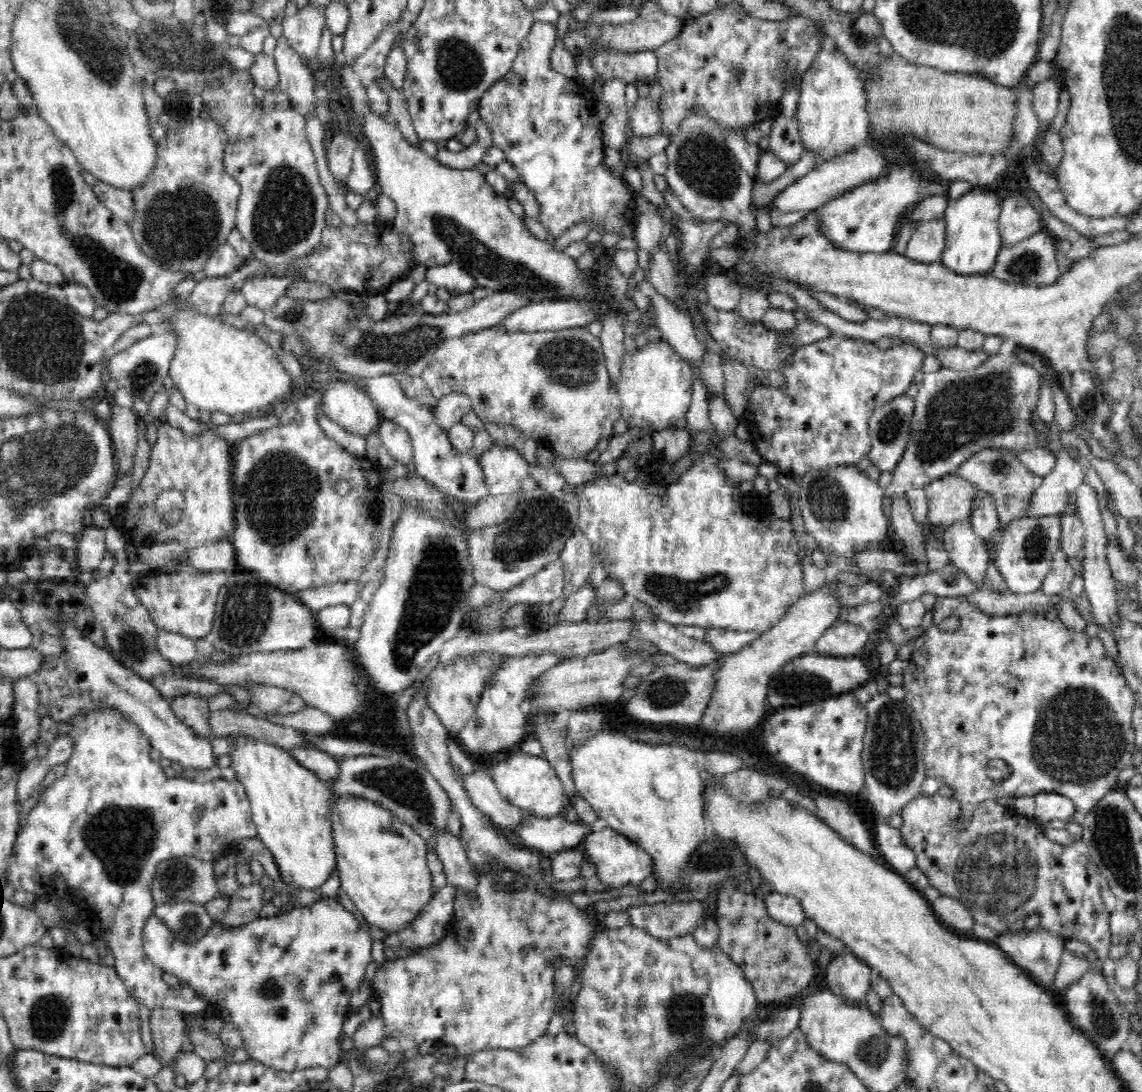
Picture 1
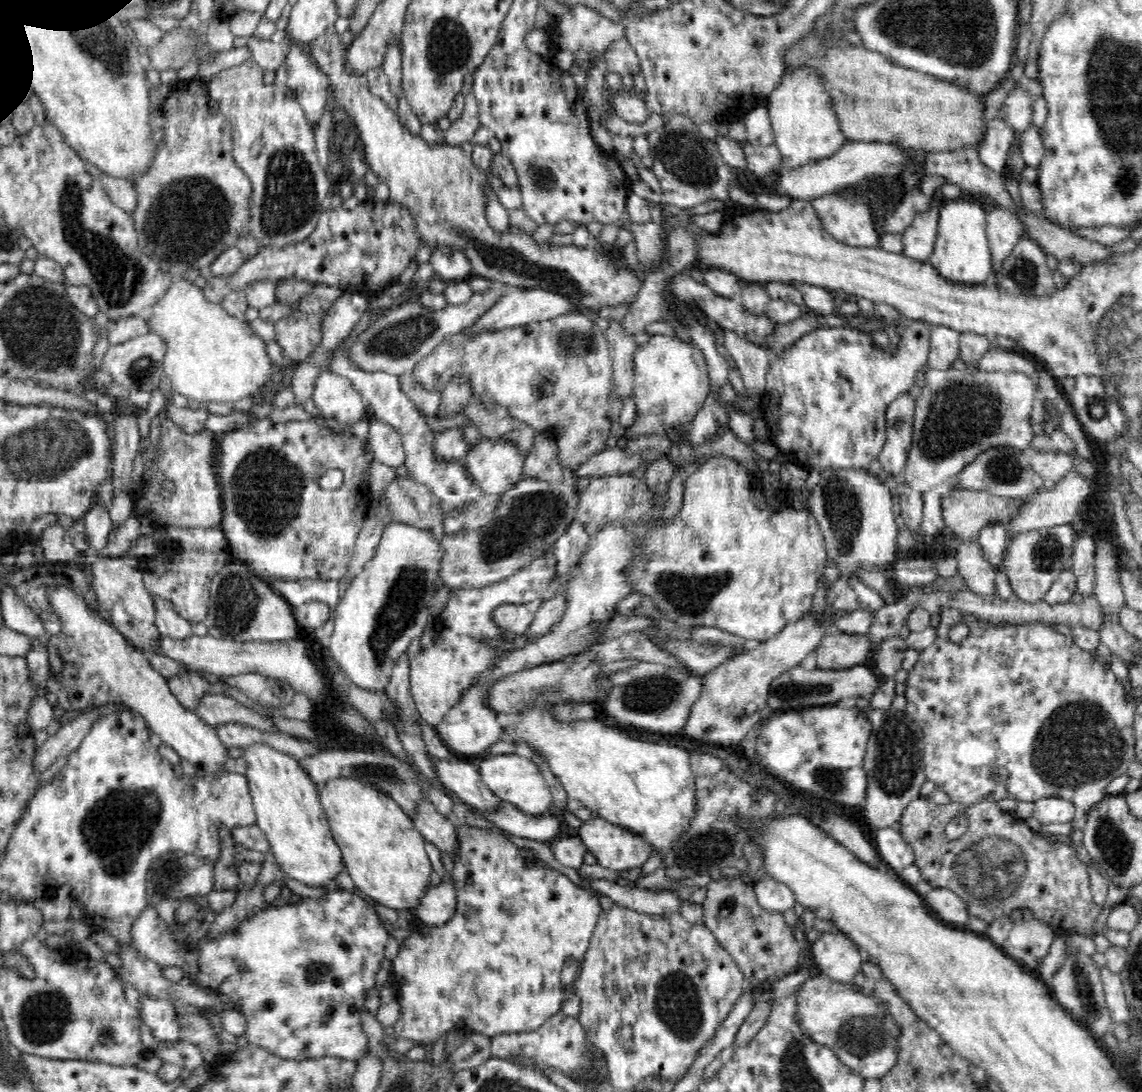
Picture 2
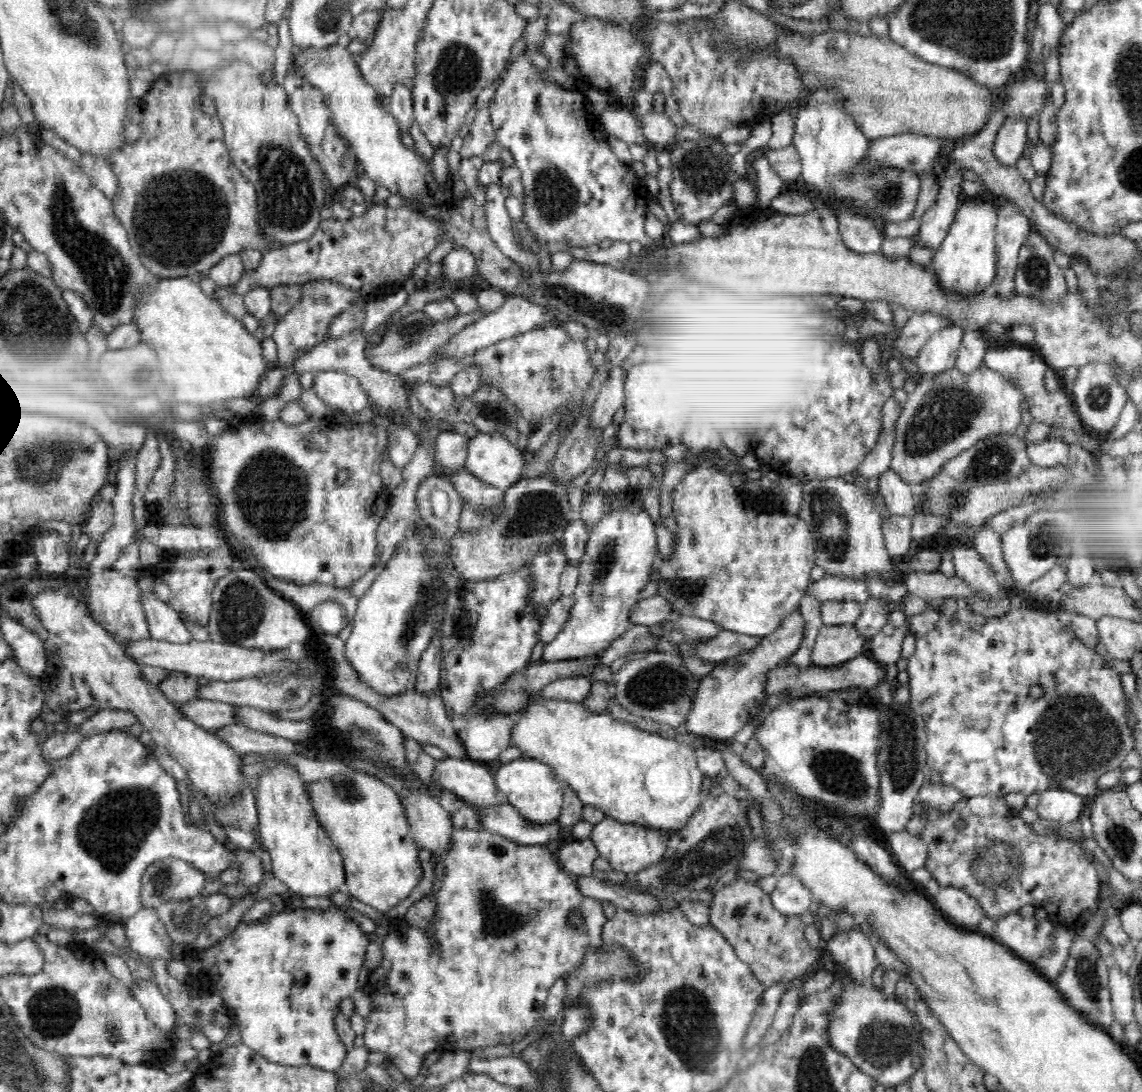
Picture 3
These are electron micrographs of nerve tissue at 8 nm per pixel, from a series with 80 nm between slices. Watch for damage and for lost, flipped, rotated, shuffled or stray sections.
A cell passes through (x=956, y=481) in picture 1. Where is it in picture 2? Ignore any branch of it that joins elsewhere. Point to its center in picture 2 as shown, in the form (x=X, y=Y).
(x=965, y=513)

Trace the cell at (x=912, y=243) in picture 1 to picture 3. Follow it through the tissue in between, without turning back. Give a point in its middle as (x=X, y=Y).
(x=936, y=223)

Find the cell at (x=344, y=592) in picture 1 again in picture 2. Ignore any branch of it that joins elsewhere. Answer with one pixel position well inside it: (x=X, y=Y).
(x=297, y=594)

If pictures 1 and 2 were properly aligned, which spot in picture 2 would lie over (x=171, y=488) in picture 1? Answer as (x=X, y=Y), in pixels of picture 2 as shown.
(x=169, y=478)

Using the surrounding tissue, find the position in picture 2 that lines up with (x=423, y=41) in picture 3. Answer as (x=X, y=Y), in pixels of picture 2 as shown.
(x=416, y=21)

